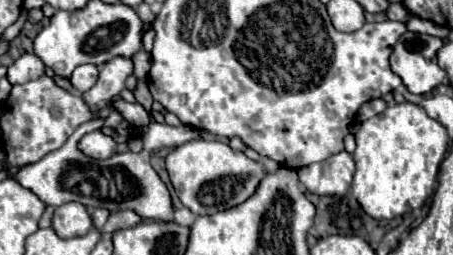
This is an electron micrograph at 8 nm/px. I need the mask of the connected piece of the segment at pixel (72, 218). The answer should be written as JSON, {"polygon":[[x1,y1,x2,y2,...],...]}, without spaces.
{"polygon":[[65,203,61,207,55,207,53,229,59,237,73,239,73,237,87,235,93,229,93,221,85,205]]}

